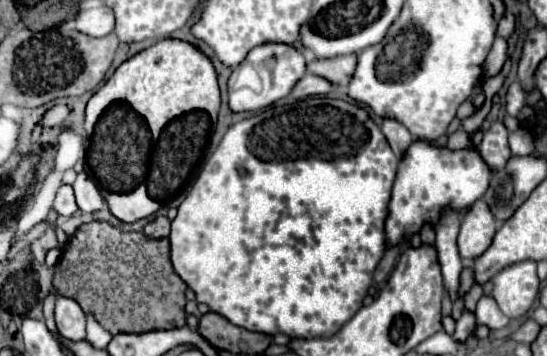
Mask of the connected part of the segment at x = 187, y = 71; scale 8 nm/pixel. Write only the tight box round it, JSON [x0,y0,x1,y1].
[84,39,221,148]

